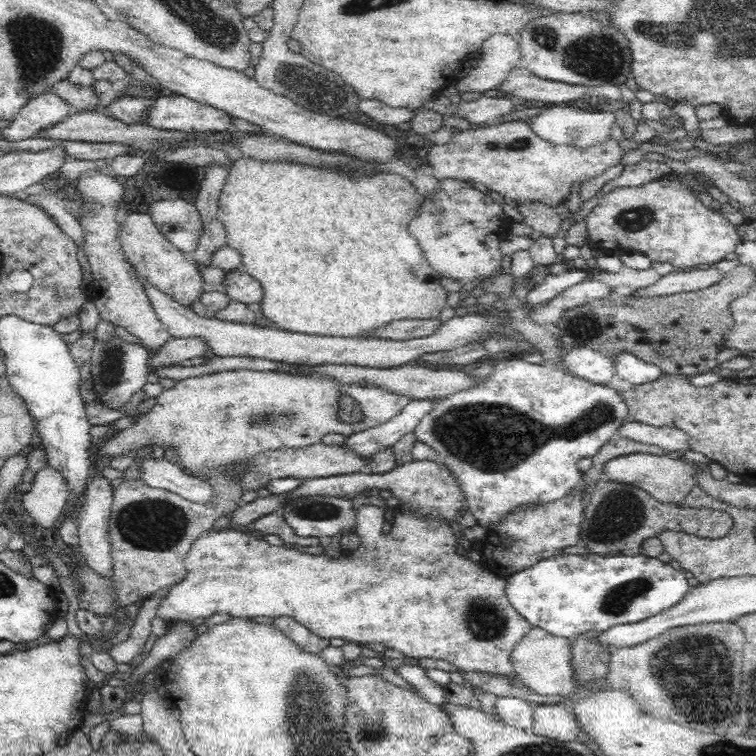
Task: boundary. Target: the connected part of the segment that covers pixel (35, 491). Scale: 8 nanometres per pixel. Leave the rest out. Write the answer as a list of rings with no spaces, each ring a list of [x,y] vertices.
[[[48,467],[35,472],[30,490],[22,494],[20,506],[40,528],[53,528],[62,516],[66,489],[62,477]]]

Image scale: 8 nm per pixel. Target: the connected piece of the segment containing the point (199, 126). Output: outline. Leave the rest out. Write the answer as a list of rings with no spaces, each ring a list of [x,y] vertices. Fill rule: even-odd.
[[[184,94],[159,96],[150,114],[149,124],[161,131],[222,133],[232,126],[232,116],[224,109]]]

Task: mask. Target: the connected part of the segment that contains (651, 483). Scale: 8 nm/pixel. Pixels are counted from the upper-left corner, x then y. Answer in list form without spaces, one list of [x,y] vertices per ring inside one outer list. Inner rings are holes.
[[[628,454],[619,458],[610,459],[604,466],[608,478],[617,478],[630,484],[641,486],[646,492],[649,492],[654,498],[662,502],[685,501],[691,490],[699,485],[701,471],[695,464],[675,460],[670,456],[654,456],[654,454]]]

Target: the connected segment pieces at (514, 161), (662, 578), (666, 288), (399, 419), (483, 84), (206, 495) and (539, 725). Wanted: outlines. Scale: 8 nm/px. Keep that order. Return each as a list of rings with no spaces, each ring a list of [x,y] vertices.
[[[529,119],[485,123],[453,131],[444,144],[435,144],[426,154],[425,165],[435,179],[462,179],[494,190],[520,205],[542,203],[550,208],[564,204],[574,184],[584,184],[620,164],[626,150],[611,135],[592,146],[554,144],[531,127]]]
[[[591,552],[587,555],[562,554],[542,559],[530,568],[506,578],[505,592],[511,605],[525,616],[530,624],[544,628],[554,636],[601,634],[619,624],[634,624],[675,607],[689,595],[690,584],[684,571],[675,563],[664,563],[655,556],[604,556]]]
[[[710,267],[706,270],[692,268],[690,270],[671,272],[665,276],[661,276],[647,289],[642,289],[639,294],[653,294],[654,296],[662,296],[662,294],[674,294],[674,292],[690,291],[702,288],[708,288],[710,285],[720,282],[728,270]]]
[[[410,399],[399,414],[387,422],[347,435],[342,446],[338,446],[338,448],[358,457],[362,461],[365,471],[367,470],[366,464],[376,452],[393,447],[400,438],[403,438],[408,432],[413,432],[420,418],[428,414],[434,404],[436,404],[436,400]]]
[[[506,33],[488,36],[474,54],[478,63],[472,69],[469,79],[459,82],[459,88],[469,88],[483,94],[500,84],[521,60],[518,40]]]
[[[162,451],[152,452],[138,460],[140,478],[152,488],[161,488],[196,502],[210,500],[210,486],[200,481],[178,463],[168,462]]]
[[[555,702],[531,703],[531,728],[534,733],[550,738],[574,740],[580,725],[568,708]]]

